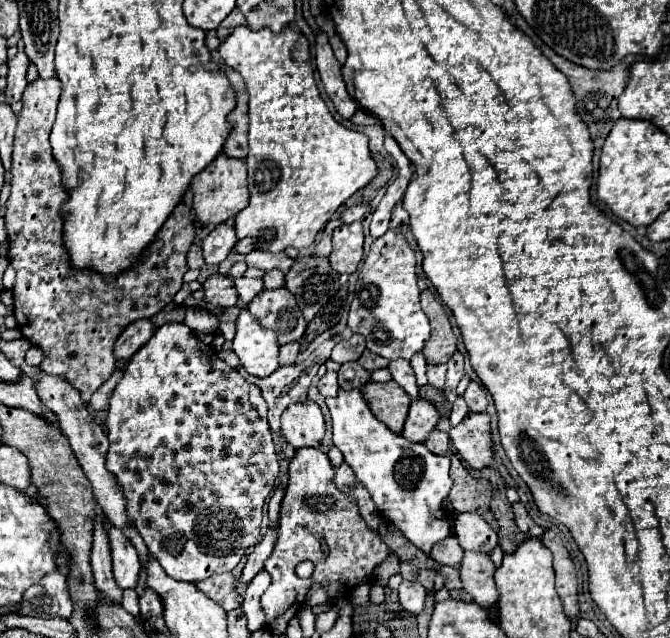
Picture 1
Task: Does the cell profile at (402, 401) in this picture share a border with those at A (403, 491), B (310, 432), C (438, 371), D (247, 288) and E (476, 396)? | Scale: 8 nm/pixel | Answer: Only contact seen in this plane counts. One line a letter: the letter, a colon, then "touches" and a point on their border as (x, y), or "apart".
A: touches (375, 415)
B: apart
C: apart
D: apart
E: apart

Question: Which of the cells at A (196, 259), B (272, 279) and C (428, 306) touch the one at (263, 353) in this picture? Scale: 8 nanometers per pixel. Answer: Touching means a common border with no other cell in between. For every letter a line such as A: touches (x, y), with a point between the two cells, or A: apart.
A: apart
B: apart
C: apart

